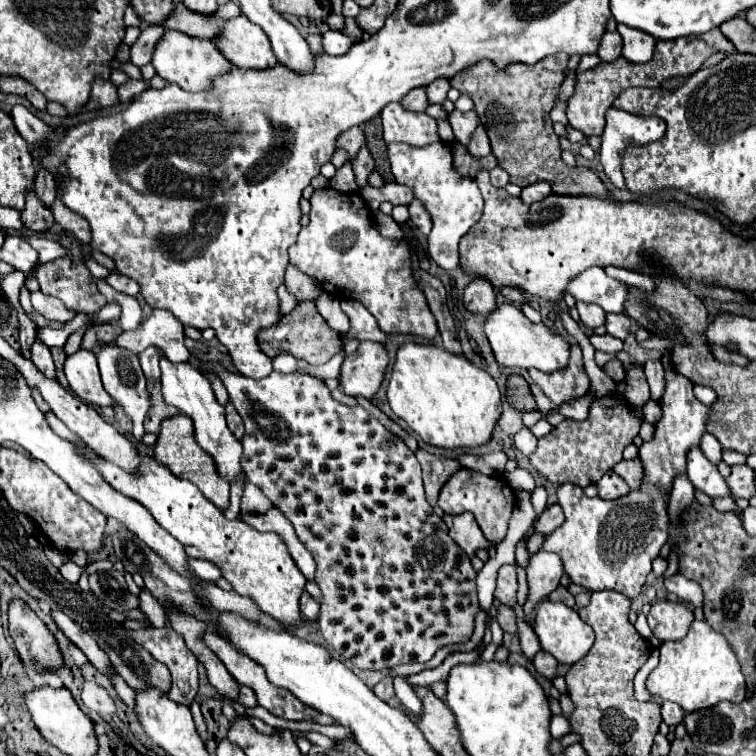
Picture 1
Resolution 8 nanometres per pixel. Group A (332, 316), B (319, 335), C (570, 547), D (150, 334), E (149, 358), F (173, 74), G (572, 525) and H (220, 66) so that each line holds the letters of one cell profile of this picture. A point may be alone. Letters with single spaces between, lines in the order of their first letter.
A
B
C G
D
E
F H

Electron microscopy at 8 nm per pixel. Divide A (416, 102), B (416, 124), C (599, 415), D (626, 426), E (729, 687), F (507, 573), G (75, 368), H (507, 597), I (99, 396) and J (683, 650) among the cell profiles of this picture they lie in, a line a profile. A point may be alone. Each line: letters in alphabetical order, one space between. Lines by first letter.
A
B
C D
E J
F H
G I

